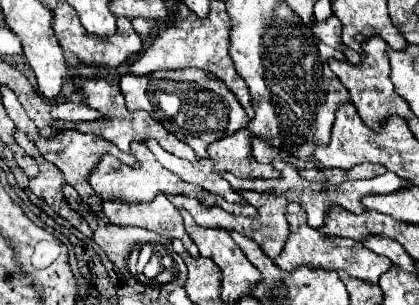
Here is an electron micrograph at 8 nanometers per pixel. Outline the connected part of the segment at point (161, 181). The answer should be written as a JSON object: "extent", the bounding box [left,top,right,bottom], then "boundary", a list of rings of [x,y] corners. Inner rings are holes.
{"extent":[89,142,257,216],"boundary":[[[133,142],[131,144],[131,154],[135,156],[137,164],[139,166],[127,166],[123,162],[119,162],[117,158],[105,154],[99,164],[93,168],[93,174],[89,174],[89,184],[91,188],[95,190],[95,194],[101,198],[101,200],[113,200],[113,198],[121,198],[125,202],[151,202],[159,192],[163,194],[185,194],[185,196],[195,196],[199,198],[201,202],[205,202],[207,206],[221,206],[225,212],[229,214],[245,214],[245,216],[253,216],[257,214],[257,210],[253,210],[253,206],[249,204],[229,204],[225,202],[221,196],[215,196],[195,184],[187,184],[183,182],[177,174],[169,172],[167,168],[163,168],[161,164],[155,162],[153,154],[149,152],[149,148],[143,144],[143,142]]]}

